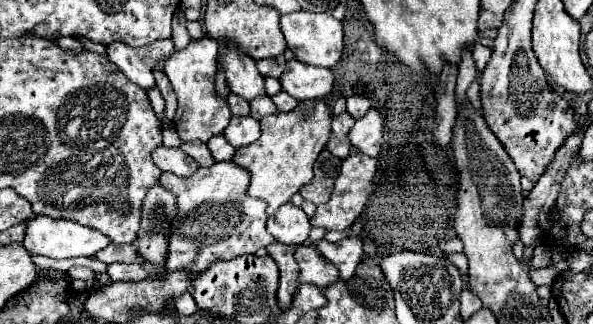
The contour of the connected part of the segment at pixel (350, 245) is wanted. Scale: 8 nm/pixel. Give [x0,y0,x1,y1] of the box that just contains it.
[317,237,365,281]

